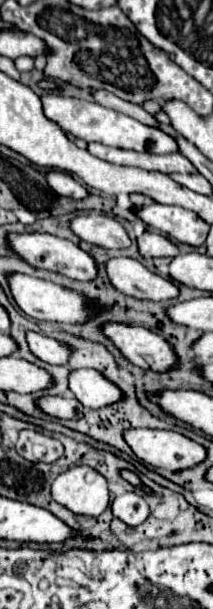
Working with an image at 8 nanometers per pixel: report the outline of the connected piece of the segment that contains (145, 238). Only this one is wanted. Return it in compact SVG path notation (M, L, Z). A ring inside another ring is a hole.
M145 232L137 238L139 254L143 258L157 258L157 256L177 256L179 248L165 236L157 232Z

